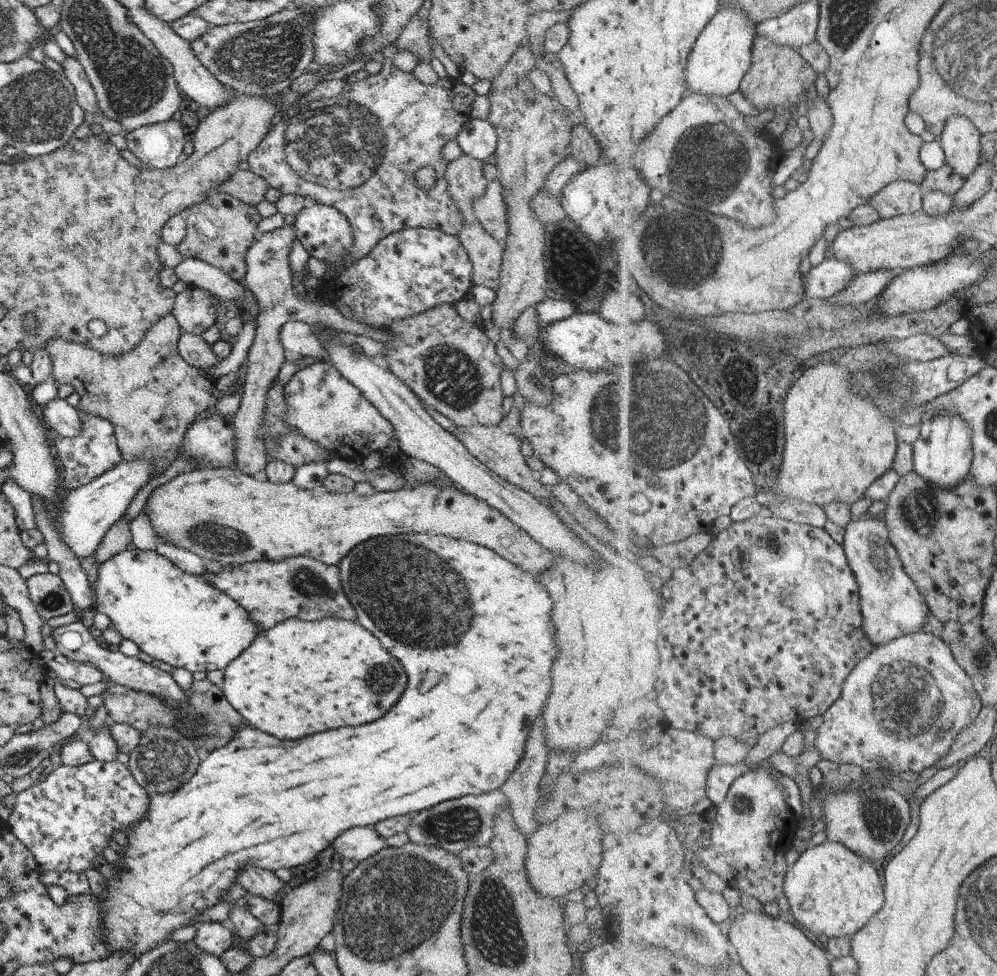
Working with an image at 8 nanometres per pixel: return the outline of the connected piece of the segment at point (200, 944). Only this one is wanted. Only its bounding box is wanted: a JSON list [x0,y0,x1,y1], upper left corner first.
[193,922,232,956]

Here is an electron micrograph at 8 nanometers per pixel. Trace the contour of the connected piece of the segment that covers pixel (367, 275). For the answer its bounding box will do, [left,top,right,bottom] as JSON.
[316,227,472,329]

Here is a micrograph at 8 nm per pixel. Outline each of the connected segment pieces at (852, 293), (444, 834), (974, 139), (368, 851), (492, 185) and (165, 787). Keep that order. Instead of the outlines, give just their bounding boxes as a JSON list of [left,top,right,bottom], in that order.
[[830,270,897,306],[405,790,508,855],[940,116,981,178],[331,827,385,861],[471,179,510,244],[127,726,201,797]]

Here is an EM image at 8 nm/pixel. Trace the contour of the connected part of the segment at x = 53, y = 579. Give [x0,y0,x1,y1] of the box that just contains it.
[25,573,74,622]

